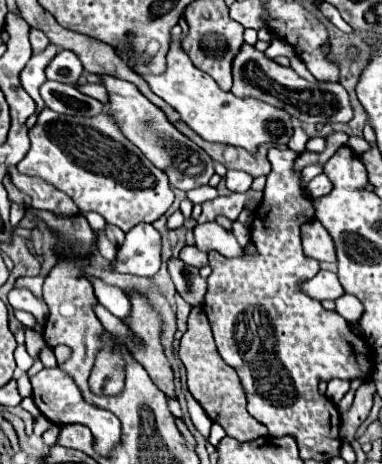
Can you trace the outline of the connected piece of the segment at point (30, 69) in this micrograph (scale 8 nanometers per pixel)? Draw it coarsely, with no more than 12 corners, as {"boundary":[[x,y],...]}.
{"boundary":[[55,45],[33,55],[19,79],[35,99],[37,111],[45,107],[39,87],[47,81],[45,67],[59,53]]}

